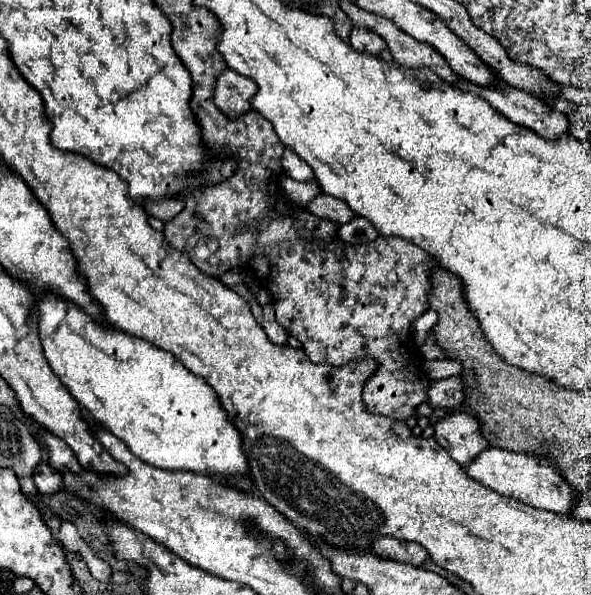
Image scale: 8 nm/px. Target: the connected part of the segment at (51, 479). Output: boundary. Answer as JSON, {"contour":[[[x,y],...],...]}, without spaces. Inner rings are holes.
{"contour":[[[40,462],[34,470],[34,484],[42,496],[52,496],[60,490],[62,476],[56,470],[52,470],[46,462]]]}

